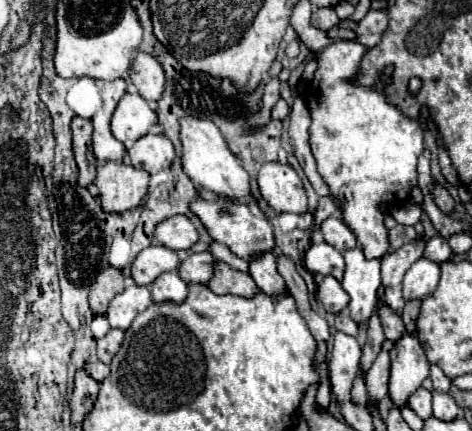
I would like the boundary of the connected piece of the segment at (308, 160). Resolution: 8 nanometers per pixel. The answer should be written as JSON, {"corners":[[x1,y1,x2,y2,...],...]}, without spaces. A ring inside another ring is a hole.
{"corners":[[296,98,292,112,290,112,290,138,292,138,294,156,298,158,302,170,304,170,306,178,310,180,310,184,314,186,316,194,332,198,328,184,322,180,322,176,316,170,316,160,314,160,314,156,310,152,310,144,308,144,308,128,310,128,308,108,302,98]]}

